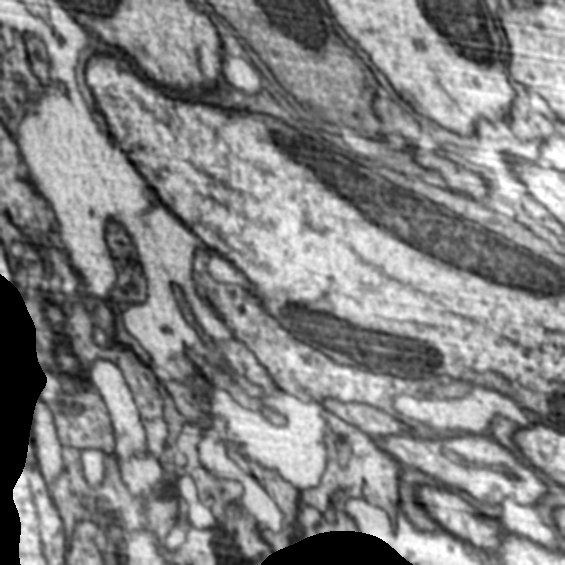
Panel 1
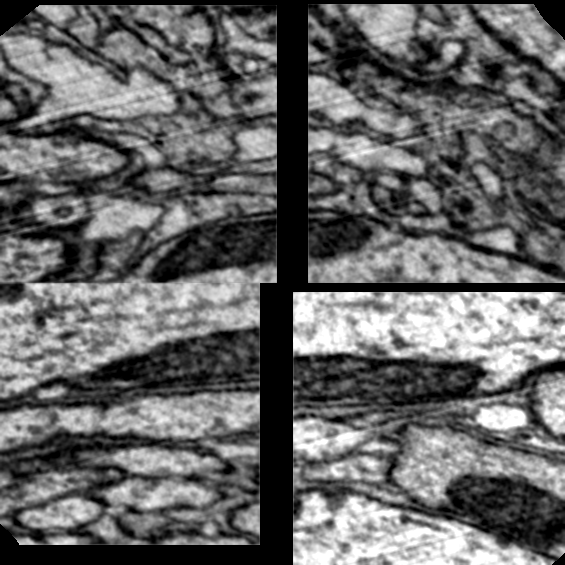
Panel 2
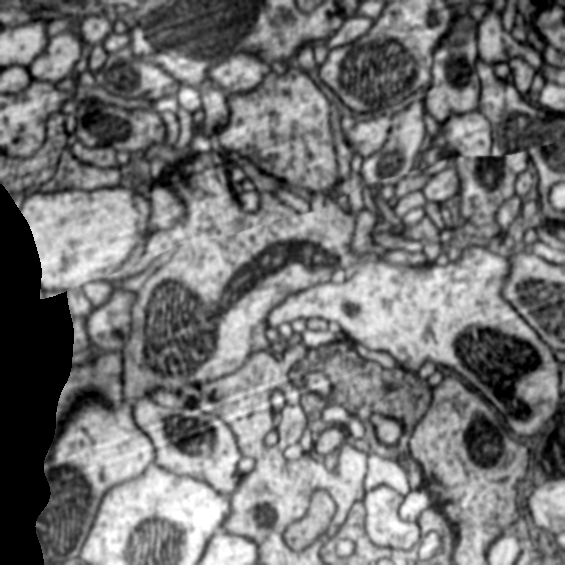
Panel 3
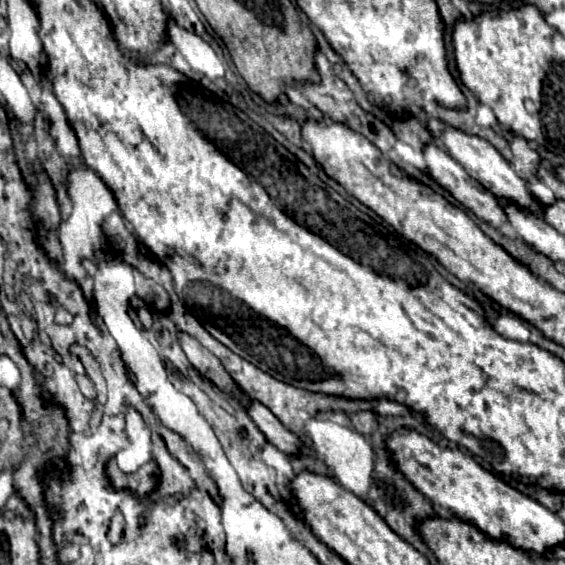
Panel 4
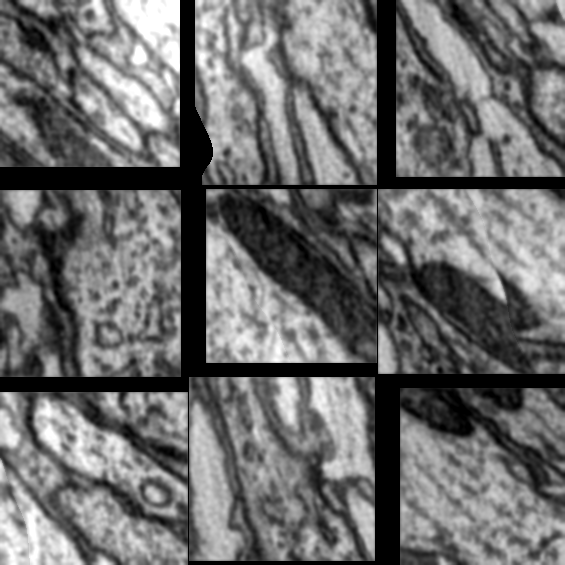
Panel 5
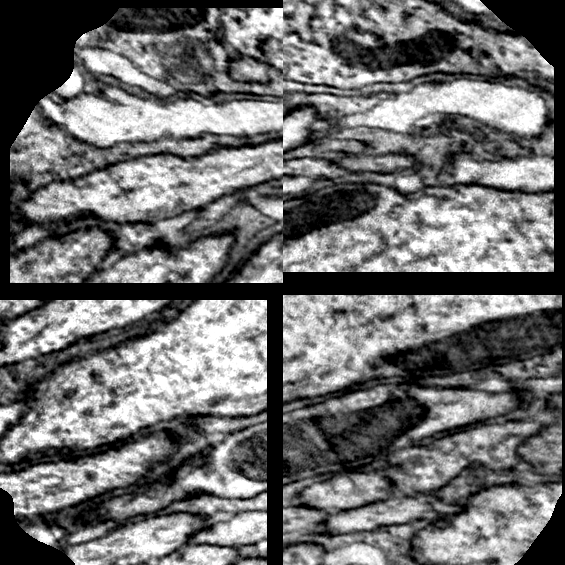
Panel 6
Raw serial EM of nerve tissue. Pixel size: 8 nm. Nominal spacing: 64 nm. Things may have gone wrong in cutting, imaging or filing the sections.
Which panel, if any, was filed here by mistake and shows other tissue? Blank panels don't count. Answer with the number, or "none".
3

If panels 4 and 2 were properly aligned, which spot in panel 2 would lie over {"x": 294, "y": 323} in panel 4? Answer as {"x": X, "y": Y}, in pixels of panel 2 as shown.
{"x": 242, "y": 273}

